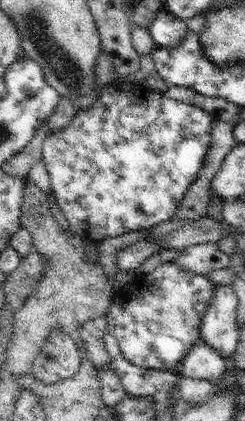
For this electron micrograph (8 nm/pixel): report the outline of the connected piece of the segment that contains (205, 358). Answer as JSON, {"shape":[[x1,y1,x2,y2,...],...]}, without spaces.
{"shape":[[198,338,186,359,180,364,179,374,186,378,206,380,210,383,223,382,228,371,226,360,222,359,206,341]]}

